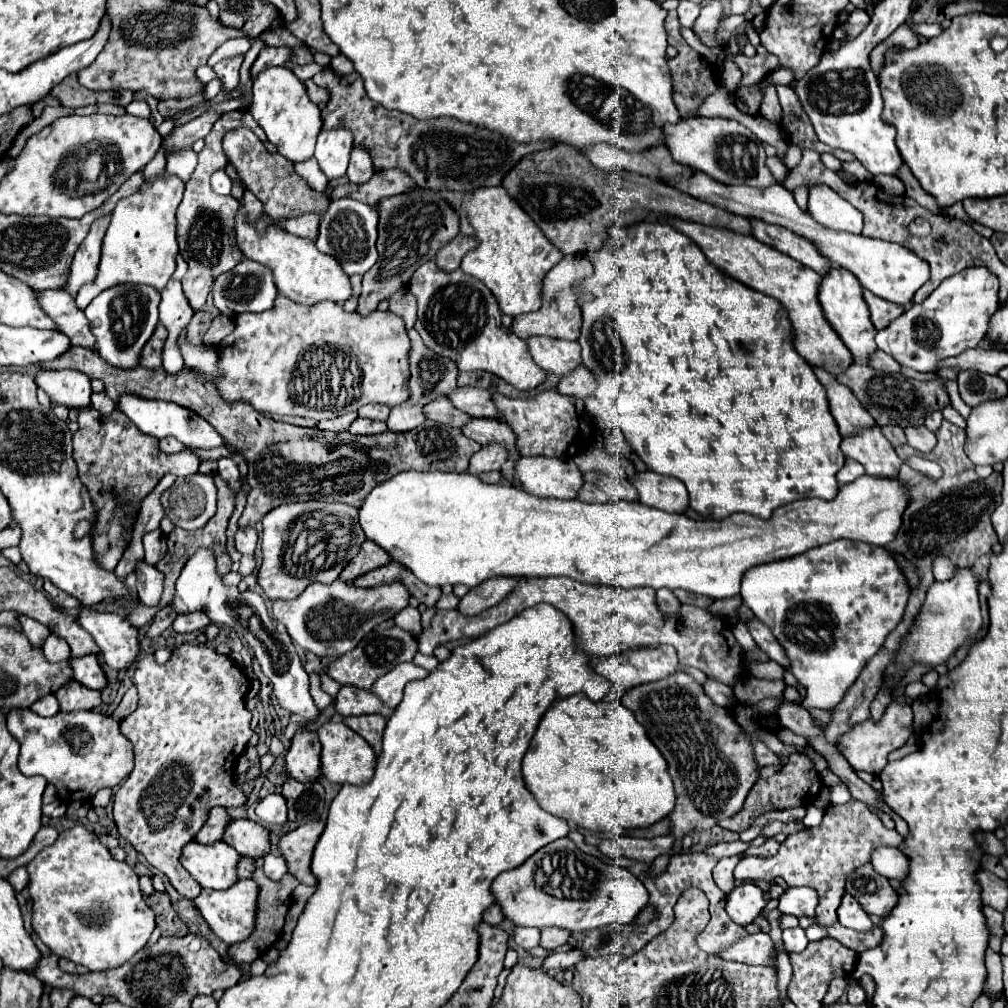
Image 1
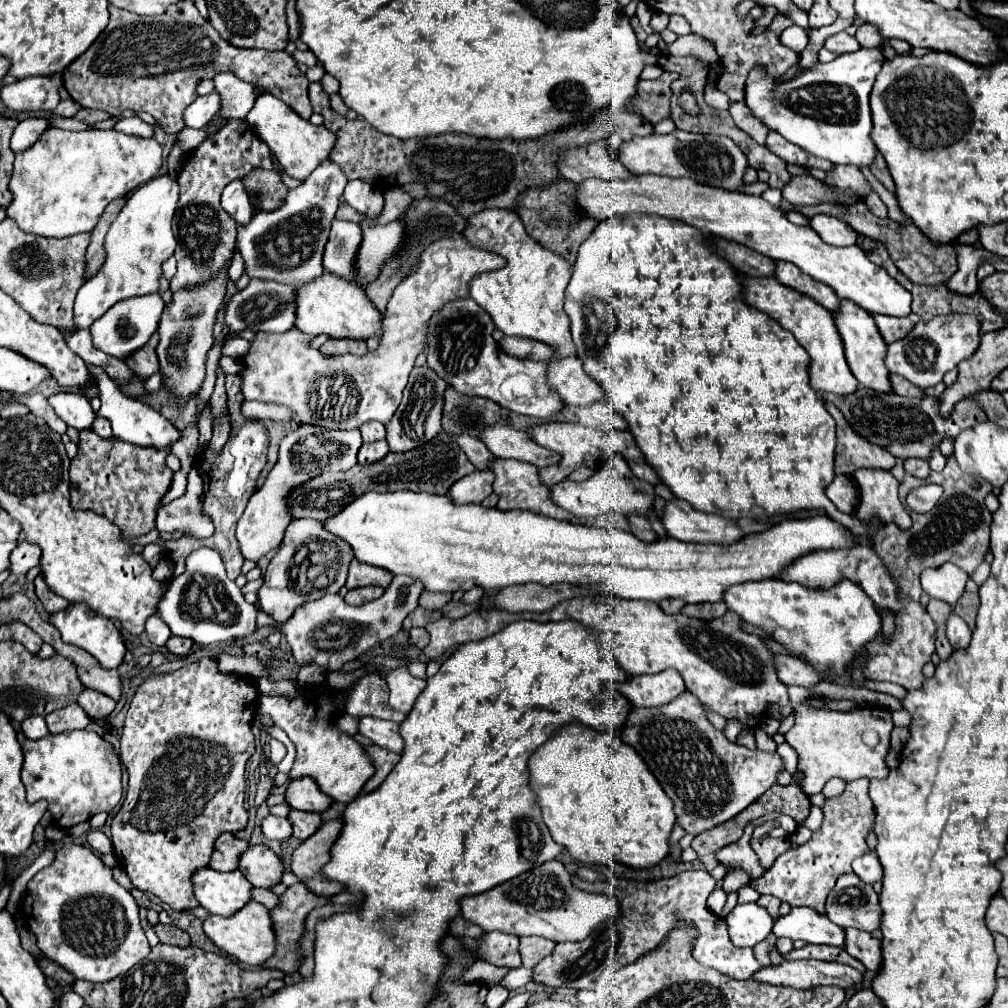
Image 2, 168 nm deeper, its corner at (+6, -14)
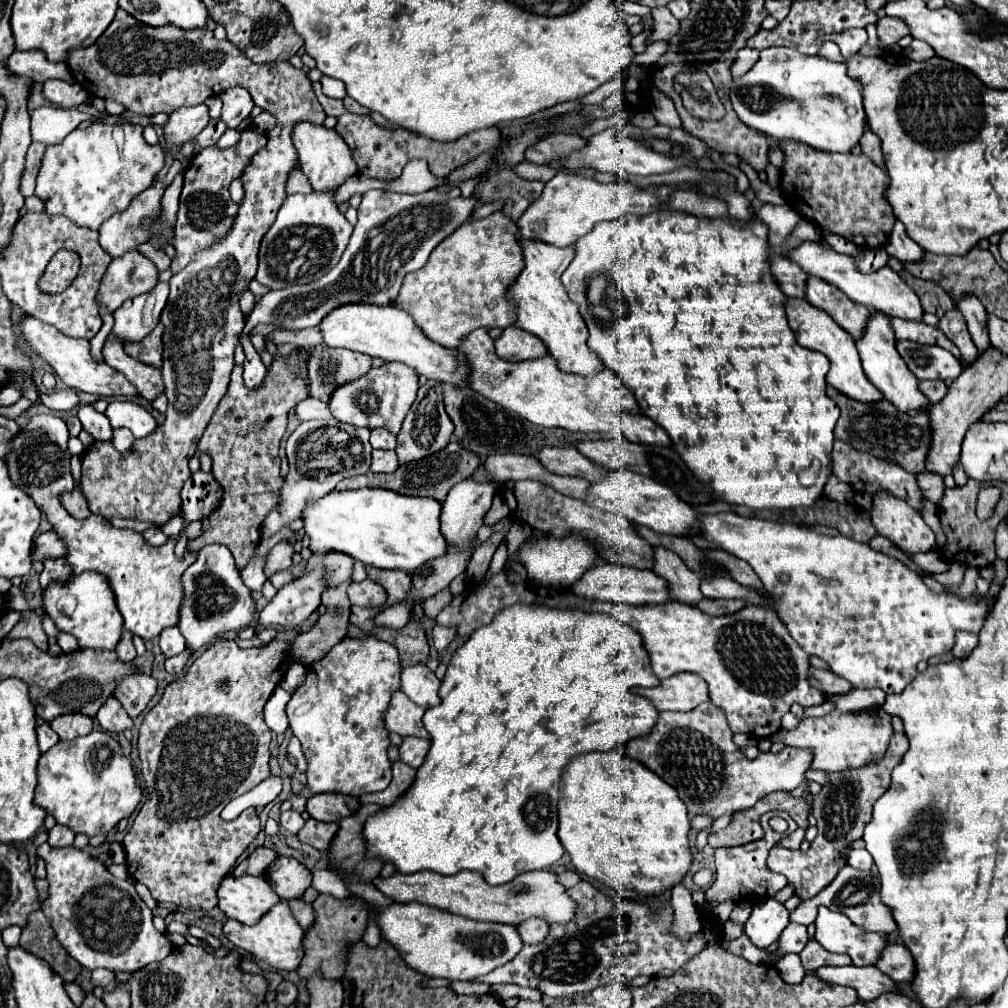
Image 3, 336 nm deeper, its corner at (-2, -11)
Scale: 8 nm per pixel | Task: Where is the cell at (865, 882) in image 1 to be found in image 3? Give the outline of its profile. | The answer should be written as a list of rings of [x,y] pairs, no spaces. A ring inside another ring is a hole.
[[[846,865],[844,869],[840,869],[836,879],[826,889],[822,889],[816,897],[804,901],[794,911],[790,911],[790,921],[792,923],[802,923],[802,925],[814,923],[820,905],[828,907],[830,911],[846,913],[856,925],[860,925],[860,927],[864,927],[868,931],[876,931],[876,933],[892,933],[892,931],[896,931],[896,923],[892,919],[892,913],[880,901],[880,881],[870,871],[858,871],[858,869],[852,869],[850,865]]]

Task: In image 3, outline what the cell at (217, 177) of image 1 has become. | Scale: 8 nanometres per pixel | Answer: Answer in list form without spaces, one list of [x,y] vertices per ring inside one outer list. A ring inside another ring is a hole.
[[[334,191],[310,195],[290,195],[278,211],[276,223],[264,235],[260,245],[260,265],[256,281],[270,289],[286,289],[288,285],[304,285],[324,277],[342,257],[352,225],[338,211]]]

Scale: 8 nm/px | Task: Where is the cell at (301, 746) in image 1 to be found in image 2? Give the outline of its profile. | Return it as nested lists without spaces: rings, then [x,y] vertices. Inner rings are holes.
[[[310,776],[290,780],[286,784],[284,796],[292,808],[306,812],[324,812],[332,804],[332,798],[320,792],[318,784]]]

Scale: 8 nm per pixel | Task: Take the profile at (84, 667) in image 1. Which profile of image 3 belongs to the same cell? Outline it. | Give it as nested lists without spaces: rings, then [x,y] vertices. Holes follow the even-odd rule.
[[[110,697],[100,707],[96,719],[102,725],[102,729],[108,733],[124,733],[126,729],[132,729],[132,725],[134,725],[132,719],[128,717],[128,713],[124,711],[124,707],[120,705],[120,701],[114,697]]]

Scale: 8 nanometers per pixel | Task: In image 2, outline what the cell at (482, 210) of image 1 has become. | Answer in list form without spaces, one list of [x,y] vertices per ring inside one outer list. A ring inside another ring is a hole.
[[[490,208],[470,216],[462,236],[472,246],[494,252],[506,260],[504,268],[482,272],[480,276],[474,276],[468,286],[470,298],[492,316],[496,328],[508,336],[524,336],[546,342],[556,348],[556,358],[574,354],[570,320],[562,308],[564,290],[572,274],[570,264],[562,256],[532,240],[516,212],[508,212],[504,208]]]

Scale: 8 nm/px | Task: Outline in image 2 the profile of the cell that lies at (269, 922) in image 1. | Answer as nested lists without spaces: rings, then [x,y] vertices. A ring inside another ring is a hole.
[[[300,882],[288,886],[288,890],[280,896],[280,904],[270,910],[274,924],[272,930],[276,932],[276,952],[262,966],[278,968],[286,974],[294,972],[298,968],[296,942],[304,932],[304,918],[312,908],[322,906],[326,902],[328,898],[312,894]]]

